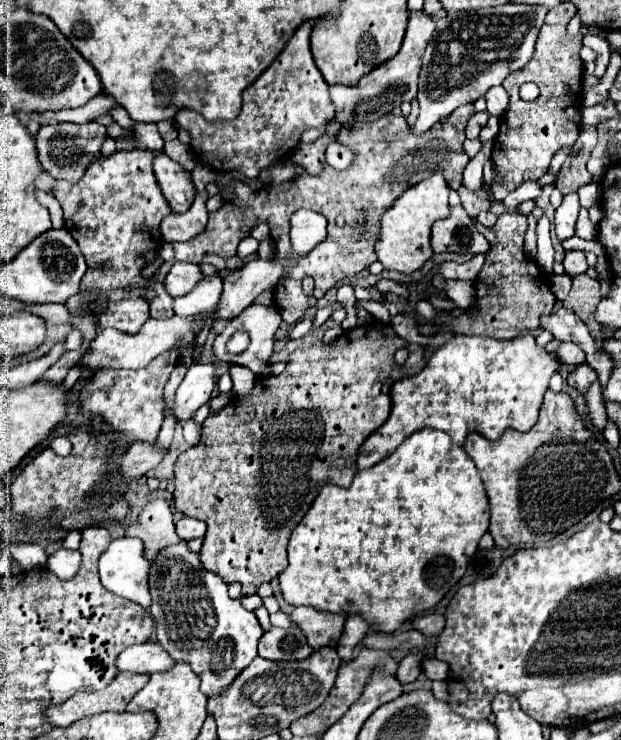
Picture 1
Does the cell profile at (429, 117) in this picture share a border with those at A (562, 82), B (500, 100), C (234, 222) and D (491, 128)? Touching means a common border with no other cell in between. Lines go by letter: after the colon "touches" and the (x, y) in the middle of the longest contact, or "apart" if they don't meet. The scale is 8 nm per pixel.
A: touches (533, 51)
B: touches (491, 87)
C: touches (420, 134)
D: apart

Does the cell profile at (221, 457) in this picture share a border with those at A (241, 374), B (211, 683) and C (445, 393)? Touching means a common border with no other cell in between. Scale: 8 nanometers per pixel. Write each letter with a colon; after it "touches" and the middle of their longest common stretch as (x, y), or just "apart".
A: touches (248, 392)
B: touches (210, 570)
C: touches (389, 412)

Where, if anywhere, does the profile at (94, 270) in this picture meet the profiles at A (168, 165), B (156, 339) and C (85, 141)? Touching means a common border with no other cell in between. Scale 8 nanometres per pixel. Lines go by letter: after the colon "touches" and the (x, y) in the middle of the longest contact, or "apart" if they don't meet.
A: touches (159, 186)
B: touches (124, 330)
C: touches (81, 177)

